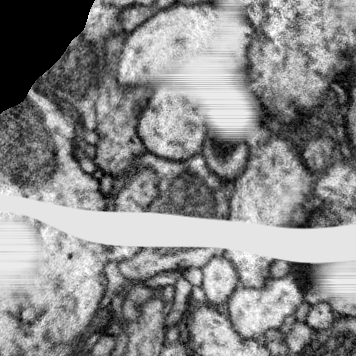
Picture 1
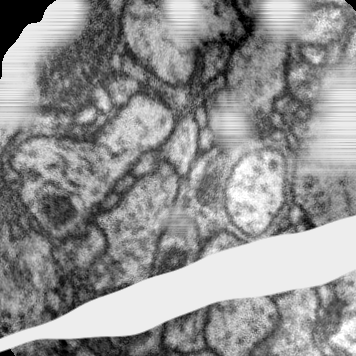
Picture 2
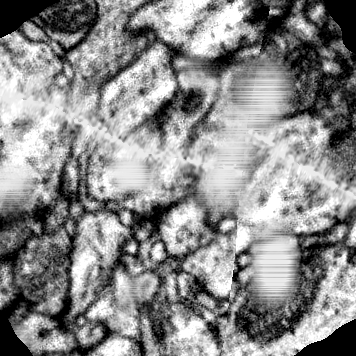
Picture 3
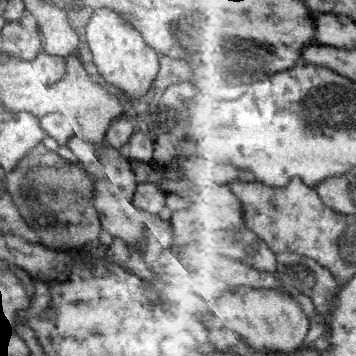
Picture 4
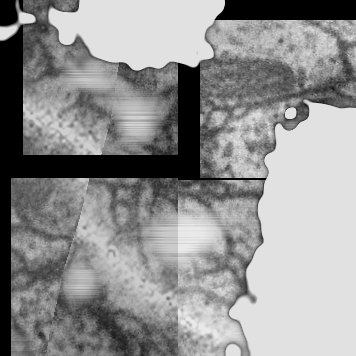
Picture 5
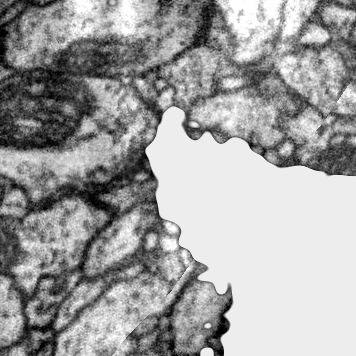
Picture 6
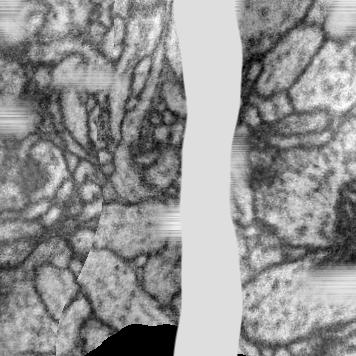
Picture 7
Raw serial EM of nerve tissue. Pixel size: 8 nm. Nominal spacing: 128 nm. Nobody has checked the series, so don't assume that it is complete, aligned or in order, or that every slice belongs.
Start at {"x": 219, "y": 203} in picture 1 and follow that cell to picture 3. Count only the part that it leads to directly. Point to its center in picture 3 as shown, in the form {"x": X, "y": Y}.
{"x": 165, "y": 182}

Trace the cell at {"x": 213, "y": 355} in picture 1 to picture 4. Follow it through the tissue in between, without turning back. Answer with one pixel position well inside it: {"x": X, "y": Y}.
{"x": 122, "y": 59}

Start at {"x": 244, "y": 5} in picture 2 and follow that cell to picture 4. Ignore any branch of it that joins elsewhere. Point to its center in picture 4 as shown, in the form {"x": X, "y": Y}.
{"x": 61, "y": 127}

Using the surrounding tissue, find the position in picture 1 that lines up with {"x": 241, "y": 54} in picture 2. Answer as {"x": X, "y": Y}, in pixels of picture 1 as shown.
{"x": 158, "y": 339}

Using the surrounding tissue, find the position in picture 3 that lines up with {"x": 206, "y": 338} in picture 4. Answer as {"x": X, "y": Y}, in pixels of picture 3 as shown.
{"x": 77, "y": 65}

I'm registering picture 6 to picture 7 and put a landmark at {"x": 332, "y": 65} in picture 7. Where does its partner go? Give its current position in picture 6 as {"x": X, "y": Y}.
{"x": 56, "y": 259}

